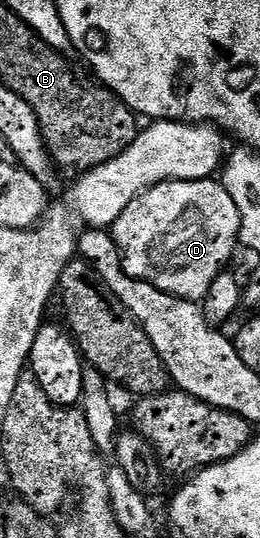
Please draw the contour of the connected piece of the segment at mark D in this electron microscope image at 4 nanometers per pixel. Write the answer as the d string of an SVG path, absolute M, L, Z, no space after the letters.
M220 180L168 181L159 183L129 204L127 211L111 226L115 243L121 252L121 262L135 279L143 279L159 291L173 297L200 302L211 290L216 277L226 272L233 252L239 249L241 240L241 215L235 200L227 193Z

